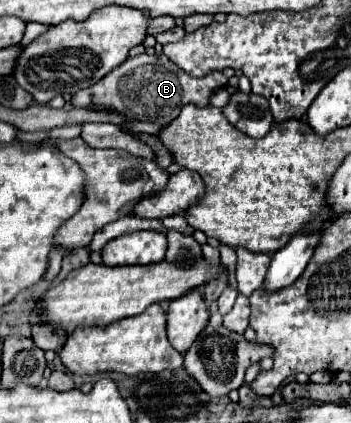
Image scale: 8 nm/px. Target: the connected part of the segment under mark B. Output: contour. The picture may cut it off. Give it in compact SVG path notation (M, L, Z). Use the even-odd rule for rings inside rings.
M163 53L159 55L139 55L129 57L121 63L113 73L105 75L95 85L73 93L73 107L89 107L89 105L105 105L135 121L153 121L159 125L171 123L185 105L193 103L197 107L207 107L211 93L227 83L227 77L221 71L211 71L203 77L191 77L175 63L171 63Z

